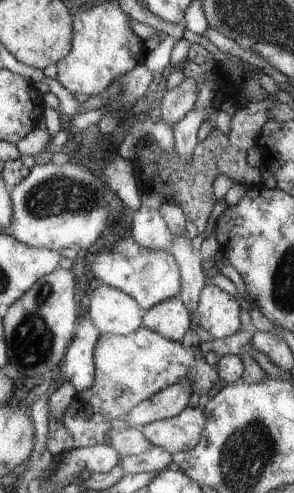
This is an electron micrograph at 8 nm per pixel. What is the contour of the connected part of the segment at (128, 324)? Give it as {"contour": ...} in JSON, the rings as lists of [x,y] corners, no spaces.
{"contour":[[[102,282],[93,289],[86,295],[86,307],[101,334],[127,335],[144,326],[145,310],[133,297]]]}

